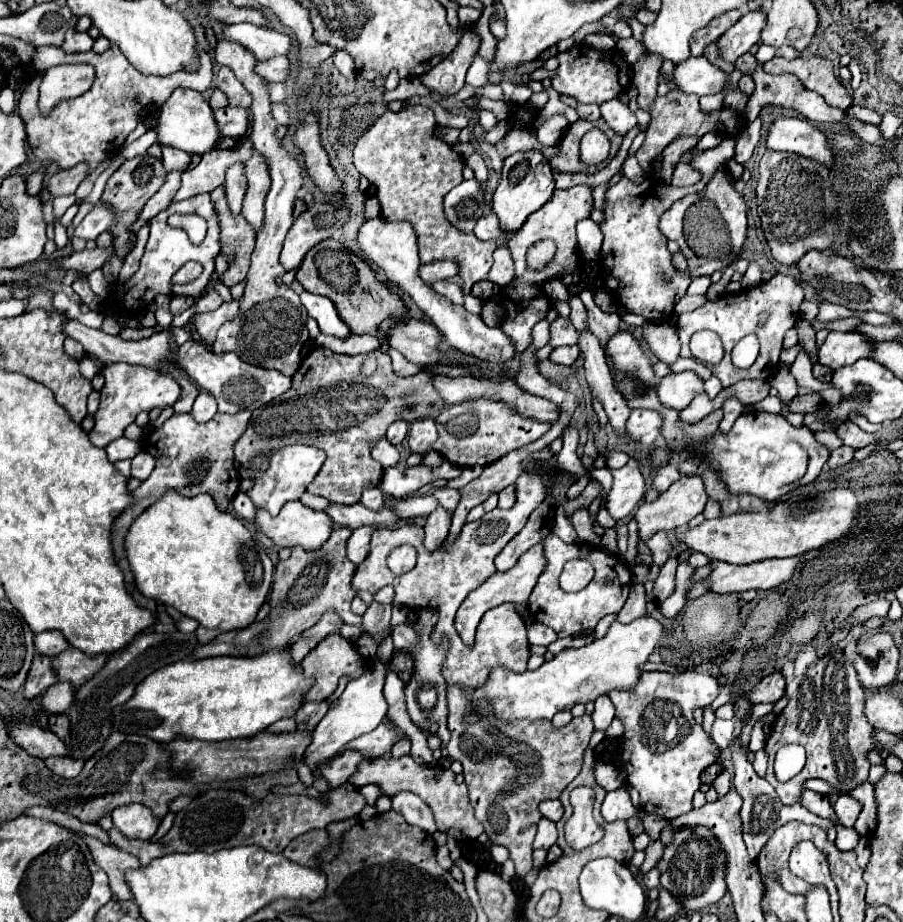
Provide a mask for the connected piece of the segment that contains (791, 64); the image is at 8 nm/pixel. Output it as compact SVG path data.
M773 57L771 61L763 63L763 69L771 75L781 75L781 73L795 75L805 89L819 93L831 107L839 107L839 109L851 107L851 95L837 81L833 73L833 65L827 59L797 57L789 61L783 57Z

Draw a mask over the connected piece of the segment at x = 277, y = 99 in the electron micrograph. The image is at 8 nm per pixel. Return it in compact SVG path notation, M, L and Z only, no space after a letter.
M271 83L269 91L271 91L271 101L273 103L283 103L287 99L287 89L285 89L283 83Z

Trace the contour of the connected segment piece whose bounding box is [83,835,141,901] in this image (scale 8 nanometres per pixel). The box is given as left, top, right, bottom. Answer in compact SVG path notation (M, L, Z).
M83 835L83 839L87 841L95 863L107 873L113 895L117 899L121 899L121 901L131 901L133 895L131 895L131 891L127 887L125 871L139 869L141 867L139 859L135 859L135 855L129 855L129 853L117 849L115 845L103 845L99 839L85 837L85 835Z

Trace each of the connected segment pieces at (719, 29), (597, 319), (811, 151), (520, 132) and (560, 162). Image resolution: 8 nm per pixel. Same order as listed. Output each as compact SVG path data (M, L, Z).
M735 9L735 11L727 11L727 13L723 13L721 17L713 19L705 29L697 31L697 33L693 35L693 39L691 39L691 55L695 55L695 57L705 55L705 47L711 45L711 43L715 43L741 15L743 15L743 13L737 11L737 9Z
M583 289L579 293L581 301L587 307L587 321L589 321L589 329L601 339L601 345L605 343L605 339L613 333L619 331L621 327L621 317L617 313L603 313L595 303L593 303L593 293L589 289Z
M777 117L769 125L767 147L773 151L791 151L819 163L831 163L833 155L825 145L825 135L807 119Z
M515 129L515 131L509 131L497 145L497 151L499 155L505 159L517 151L527 151L527 149L541 149L545 153L547 159L553 157L553 153L557 151L555 147L543 147L537 139L535 139L535 133L529 131L529 129Z
M577 119L575 123L571 123L565 131L565 135L561 137L561 141L557 143L557 149L559 153L549 161L551 169L555 171L561 171L561 173L587 173L587 175L593 175L597 171L601 171L609 161L603 161L597 165L583 165L579 161L579 141L581 137L593 129L593 127L599 127L601 131L607 133L607 123L603 119L597 119L597 121L585 121L585 119Z

